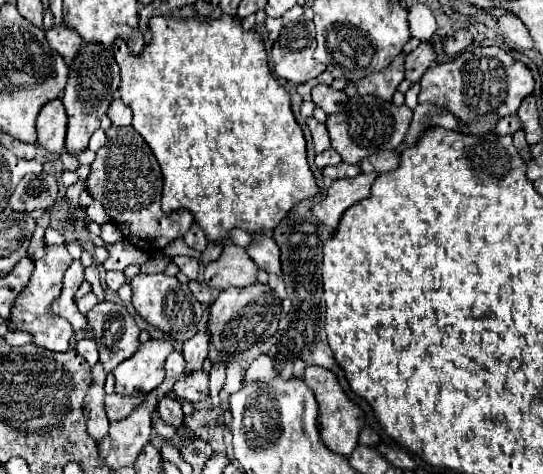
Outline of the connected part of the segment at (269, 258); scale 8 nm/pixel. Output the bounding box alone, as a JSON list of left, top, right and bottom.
[246,233,282,275]

